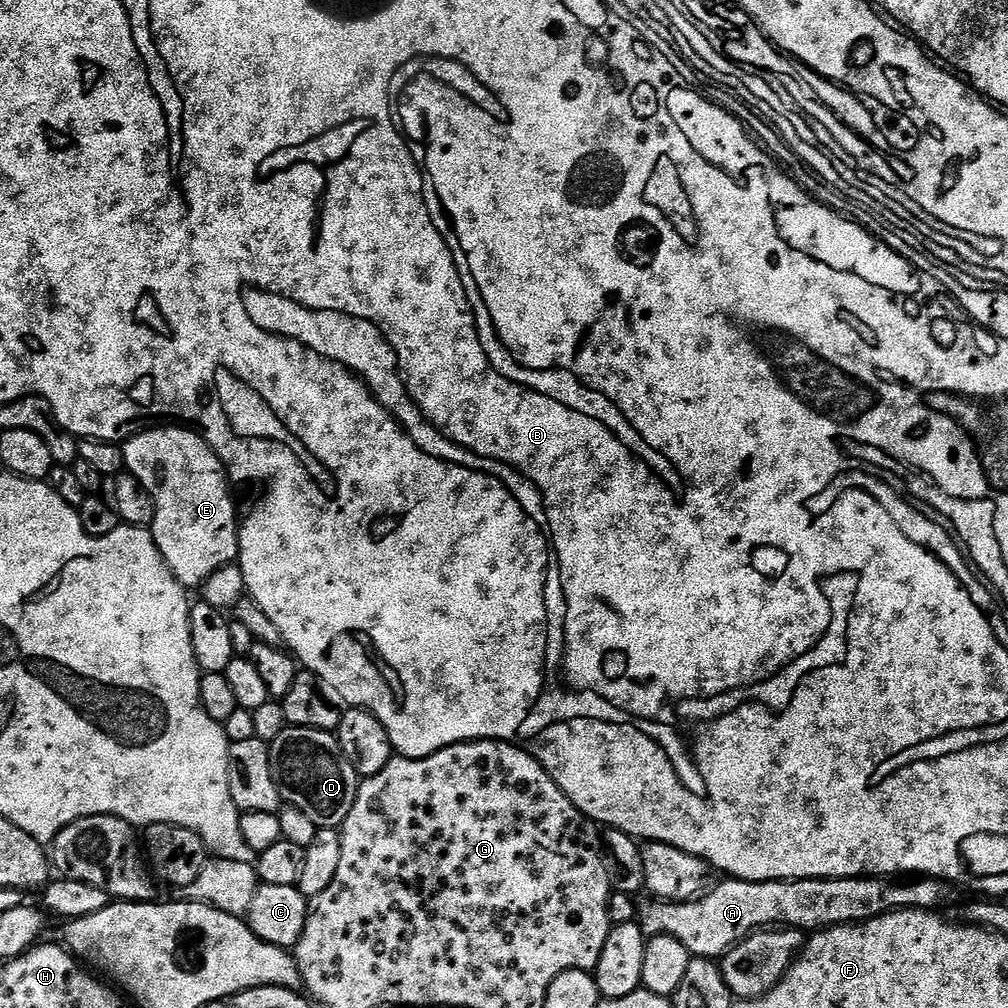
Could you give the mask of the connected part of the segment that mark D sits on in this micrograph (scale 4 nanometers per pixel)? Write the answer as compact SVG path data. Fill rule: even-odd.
M285 727L268 749L274 782L285 805L302 810L317 828L339 829L354 806L361 777L346 758L339 739L333 733L317 728Z

